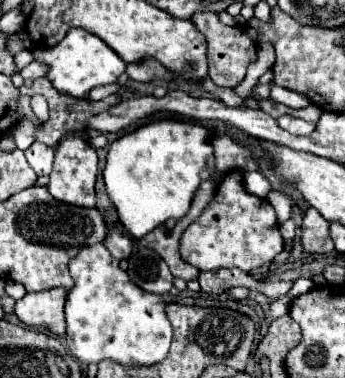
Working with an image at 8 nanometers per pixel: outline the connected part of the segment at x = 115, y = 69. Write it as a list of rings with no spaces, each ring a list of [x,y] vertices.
[[[70,30],[66,38],[48,50],[32,50],[36,60],[42,60],[50,66],[48,80],[54,84],[56,90],[74,98],[86,98],[86,94],[102,84],[112,84],[116,78],[126,70],[126,62],[100,38],[88,34],[86,30]]]

